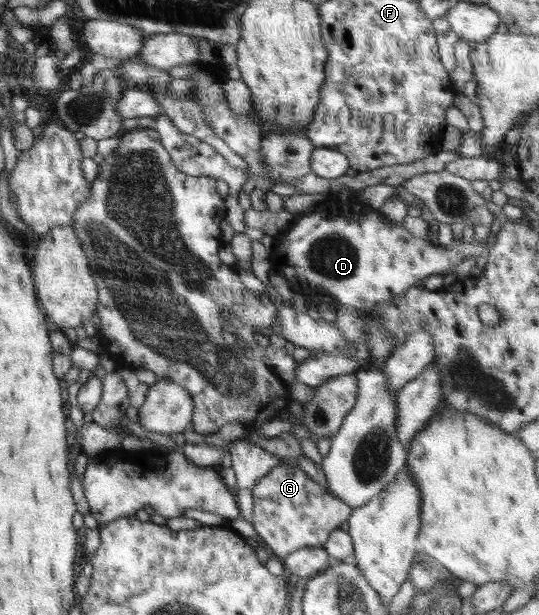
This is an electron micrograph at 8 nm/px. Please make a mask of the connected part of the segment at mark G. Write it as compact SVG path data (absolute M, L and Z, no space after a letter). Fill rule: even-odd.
M280 463L274 466L259 482L253 487L254 511L252 513L252 526L258 533L260 539L269 547L269 553L278 557L281 561L291 553L310 546L323 546L328 536L340 527L353 513L346 503L332 493L326 493L324 488L315 481L312 481L299 467Z

